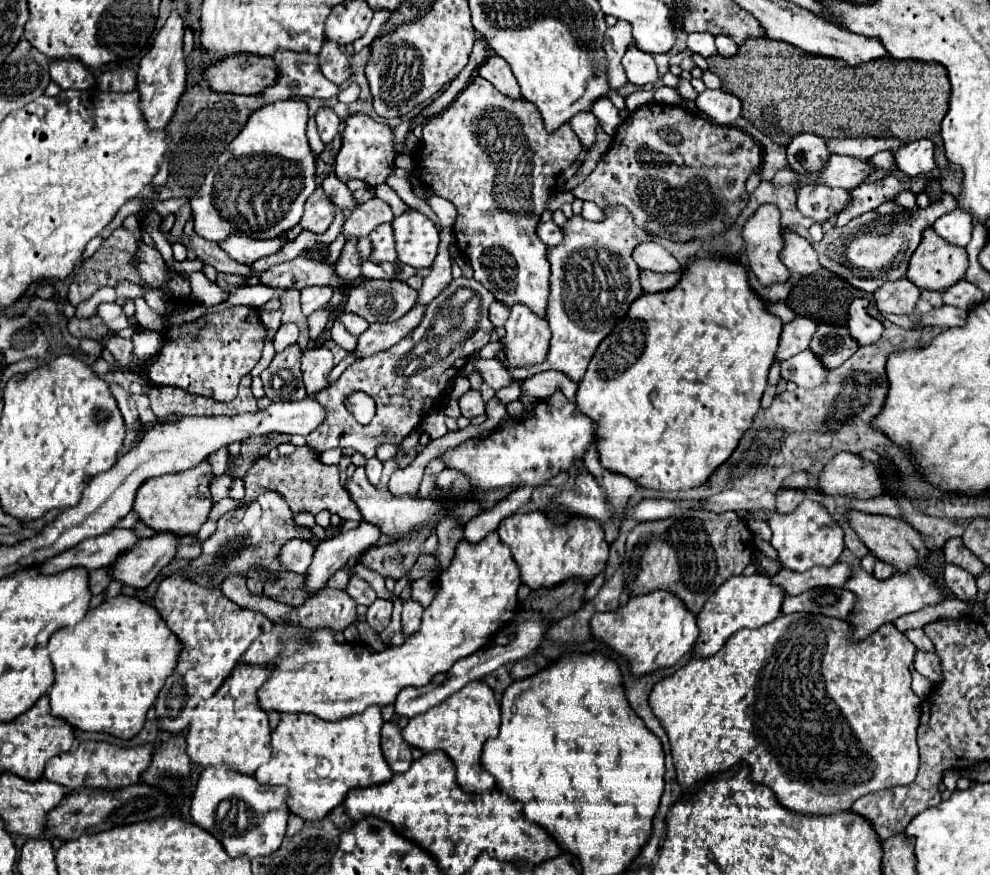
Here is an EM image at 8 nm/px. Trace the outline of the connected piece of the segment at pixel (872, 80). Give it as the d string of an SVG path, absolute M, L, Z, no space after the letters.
M748 37L738 47L738 53L734 57L712 55L706 61L708 69L722 79L722 89L742 101L742 115L780 145L788 145L790 137L804 131L820 137L850 137L850 131L860 137L898 137L902 141L916 141L926 137L936 143L936 165L942 171L942 177L950 175L950 187L942 189L952 191L952 179L962 179L962 173L948 173L948 159L944 155L944 145L940 137L940 123L948 113L950 99L950 79L946 67L940 63L926 63L914 59L898 61L884 57L852 67L846 65L846 61L842 59L810 55L798 47L768 37Z

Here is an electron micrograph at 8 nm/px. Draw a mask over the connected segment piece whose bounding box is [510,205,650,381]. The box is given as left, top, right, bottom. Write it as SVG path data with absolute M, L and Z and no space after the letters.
M618 205L618 215L604 215L604 221L598 223L574 215L566 221L562 231L564 241L548 249L548 261L552 265L546 307L546 319L552 329L550 349L544 365L510 368L510 374L519 379L556 369L566 373L572 381L580 381L600 341L624 319L630 303L642 295L638 283L640 269L632 259L632 249L638 243L650 241L650 235L634 225L626 207Z

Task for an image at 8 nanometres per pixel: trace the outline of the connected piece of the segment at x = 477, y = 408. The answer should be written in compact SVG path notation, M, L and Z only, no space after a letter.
M470 389L466 395L462 395L458 399L460 403L460 409L462 409L462 415L464 417L476 417L476 415L484 415L484 401L482 401L482 393L480 391L474 391Z

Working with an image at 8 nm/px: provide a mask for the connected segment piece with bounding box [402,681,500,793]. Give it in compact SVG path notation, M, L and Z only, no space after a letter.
M472 681L470 685L462 687L458 693L450 695L440 705L428 709L426 713L412 717L408 725L402 729L402 737L422 749L428 751L444 751L448 757L452 757L456 771L458 771L458 783L468 793L482 793L486 789L494 787L494 777L482 769L482 747L486 739L496 737L500 727L500 705L494 697L494 691L484 681Z

